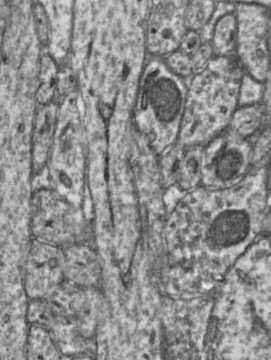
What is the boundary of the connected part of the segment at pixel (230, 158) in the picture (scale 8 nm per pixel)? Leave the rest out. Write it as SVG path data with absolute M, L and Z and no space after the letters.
M225 130L204 147L200 185L225 189L237 183L251 167L252 141Z

